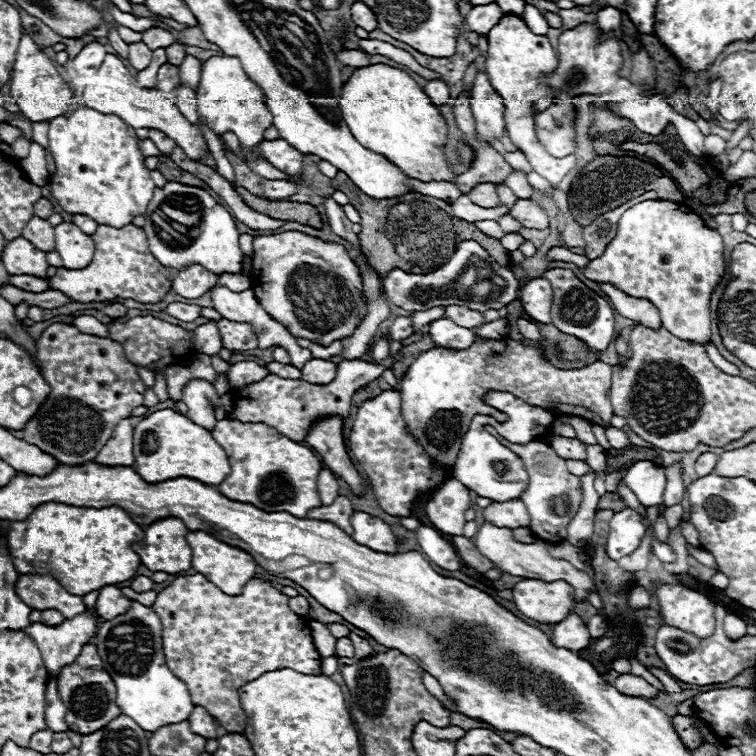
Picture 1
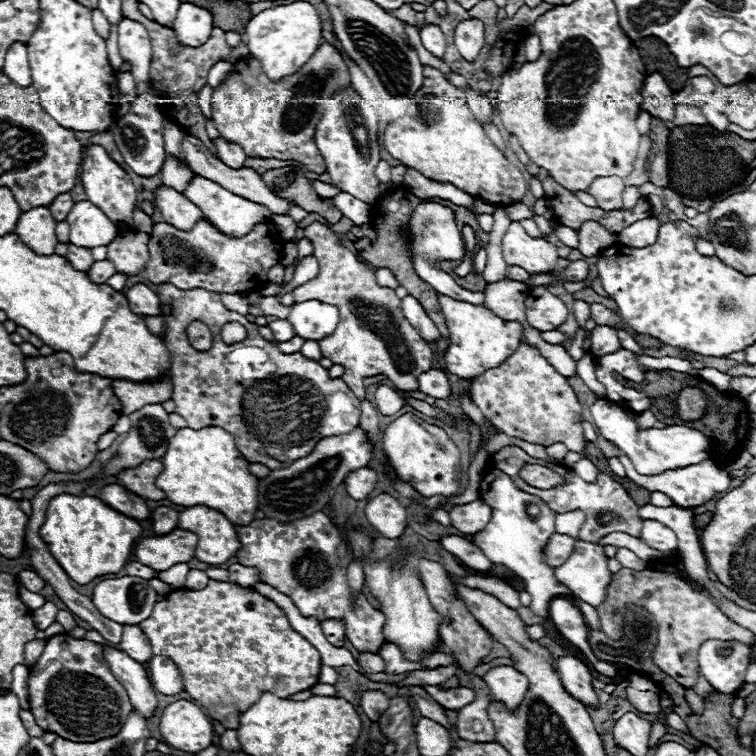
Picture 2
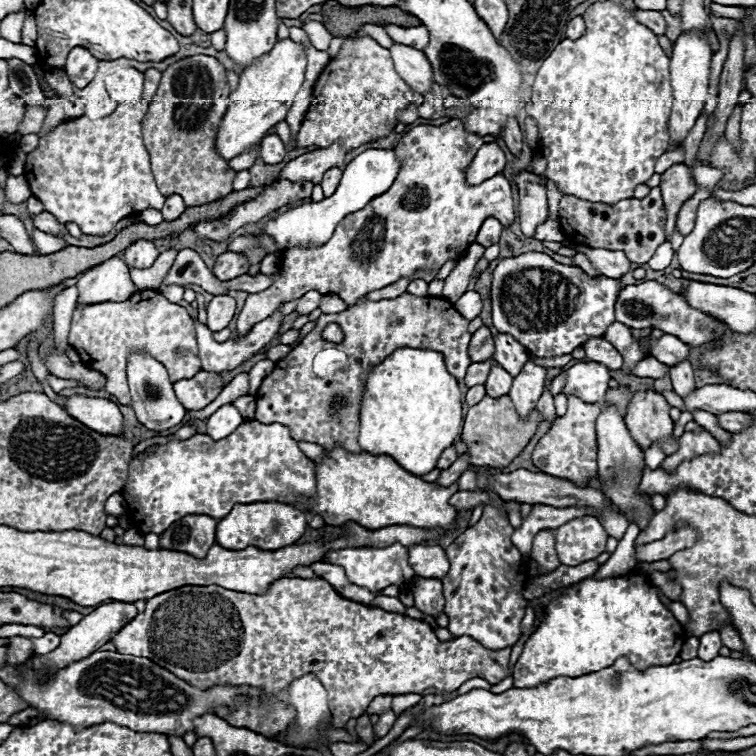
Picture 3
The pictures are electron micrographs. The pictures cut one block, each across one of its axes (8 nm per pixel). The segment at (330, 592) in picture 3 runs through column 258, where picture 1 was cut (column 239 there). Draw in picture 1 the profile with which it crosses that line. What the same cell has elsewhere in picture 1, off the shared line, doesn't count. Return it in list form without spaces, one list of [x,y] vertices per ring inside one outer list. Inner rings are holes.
[[[200,574],[180,576],[158,594],[152,608],[162,622],[162,650],[168,668],[188,684],[194,706],[206,708],[228,734],[242,734],[246,726],[246,714],[238,698],[240,686],[276,668],[292,668],[312,676],[320,674],[322,656],[314,646],[308,622],[288,608],[288,596],[260,578],[248,580],[240,596],[228,596]]]

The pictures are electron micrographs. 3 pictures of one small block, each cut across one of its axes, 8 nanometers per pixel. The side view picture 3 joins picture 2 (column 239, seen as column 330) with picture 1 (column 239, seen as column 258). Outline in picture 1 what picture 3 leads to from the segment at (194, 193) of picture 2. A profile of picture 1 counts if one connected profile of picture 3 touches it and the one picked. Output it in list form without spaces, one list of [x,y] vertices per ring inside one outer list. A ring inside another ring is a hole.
[[[168,182],[164,188],[156,188],[146,214],[148,218],[144,230],[148,234],[150,252],[160,264],[176,270],[188,264],[200,264],[214,274],[240,272],[244,254],[238,246],[240,232],[236,228],[236,220],[206,190],[180,182]]]

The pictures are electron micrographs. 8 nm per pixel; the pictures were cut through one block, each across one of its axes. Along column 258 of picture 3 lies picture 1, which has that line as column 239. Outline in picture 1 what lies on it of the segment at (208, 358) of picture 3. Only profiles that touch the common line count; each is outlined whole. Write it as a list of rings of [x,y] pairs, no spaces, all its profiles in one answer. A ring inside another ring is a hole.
[[[222,318],[218,322],[218,330],[222,336],[224,348],[228,348],[232,352],[252,350],[258,346],[258,336],[254,334],[254,328],[246,322],[230,322],[230,320]]]

